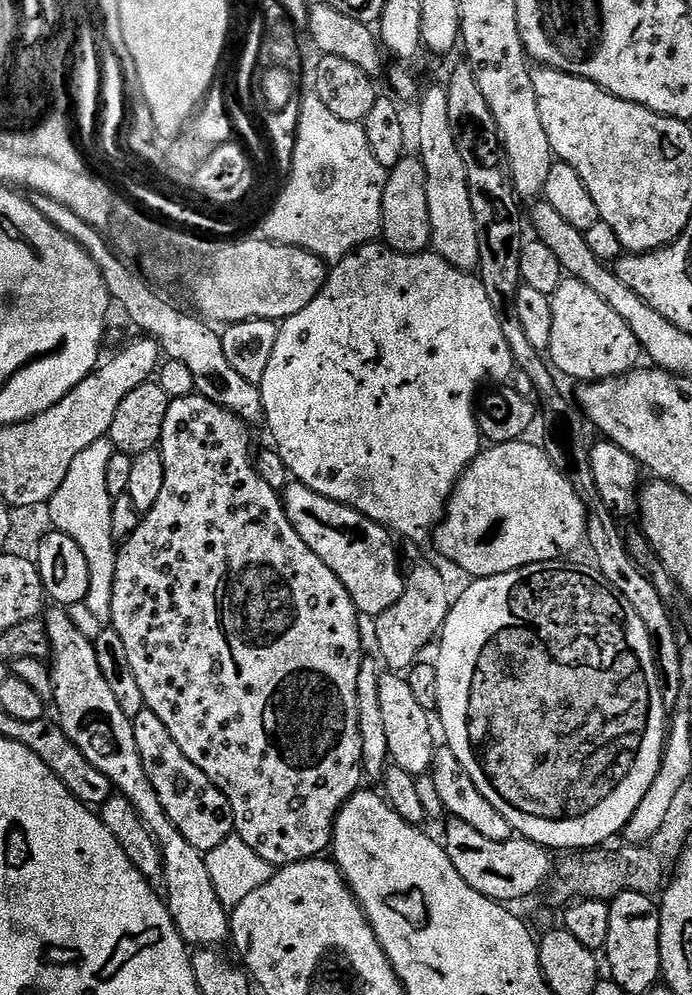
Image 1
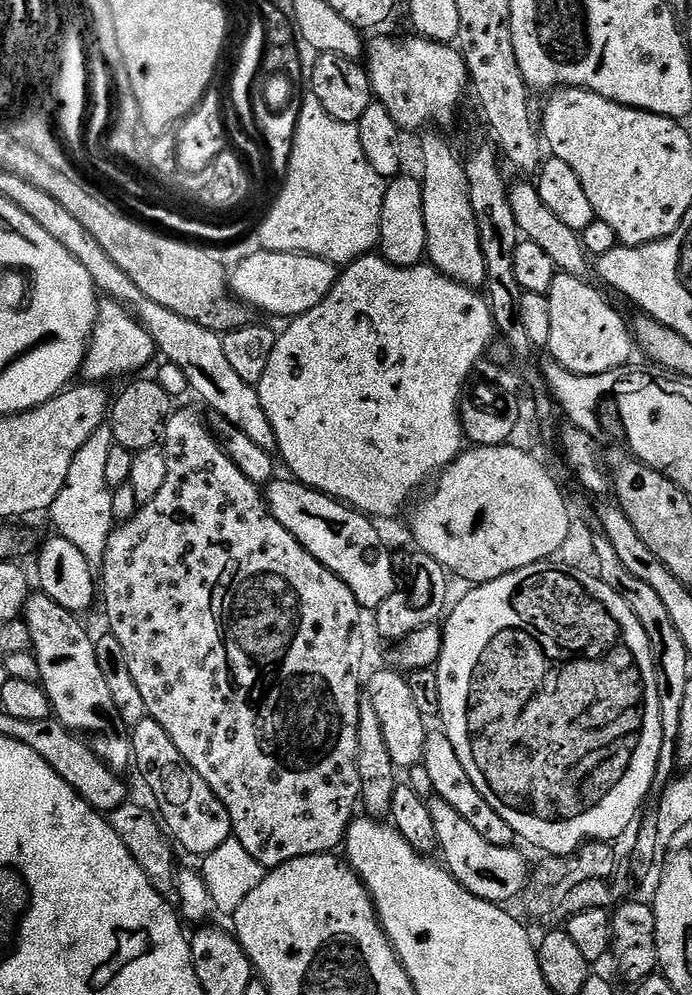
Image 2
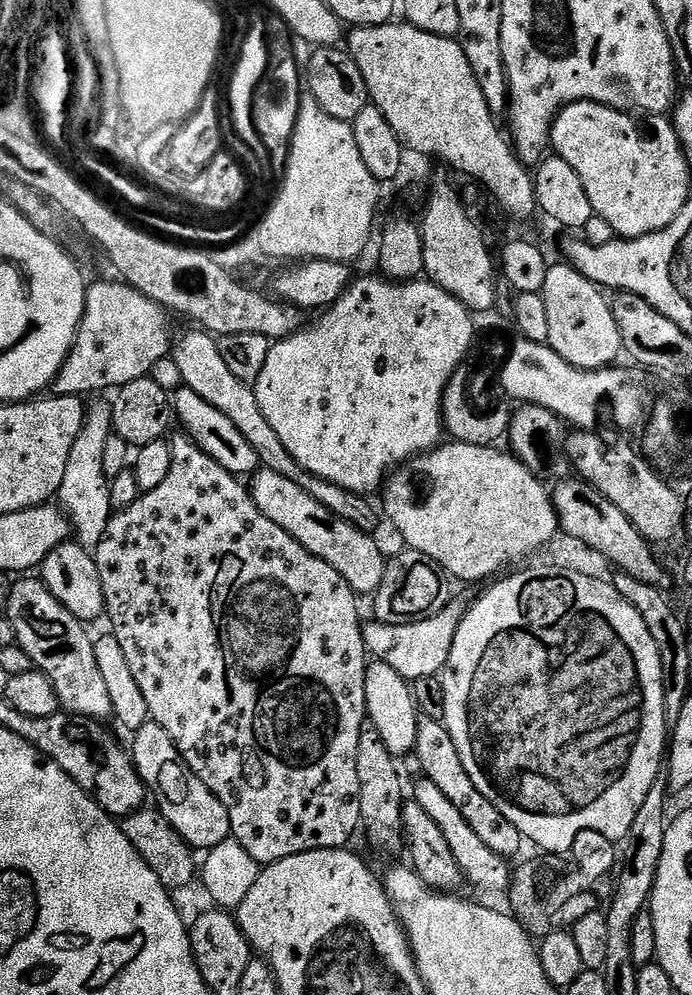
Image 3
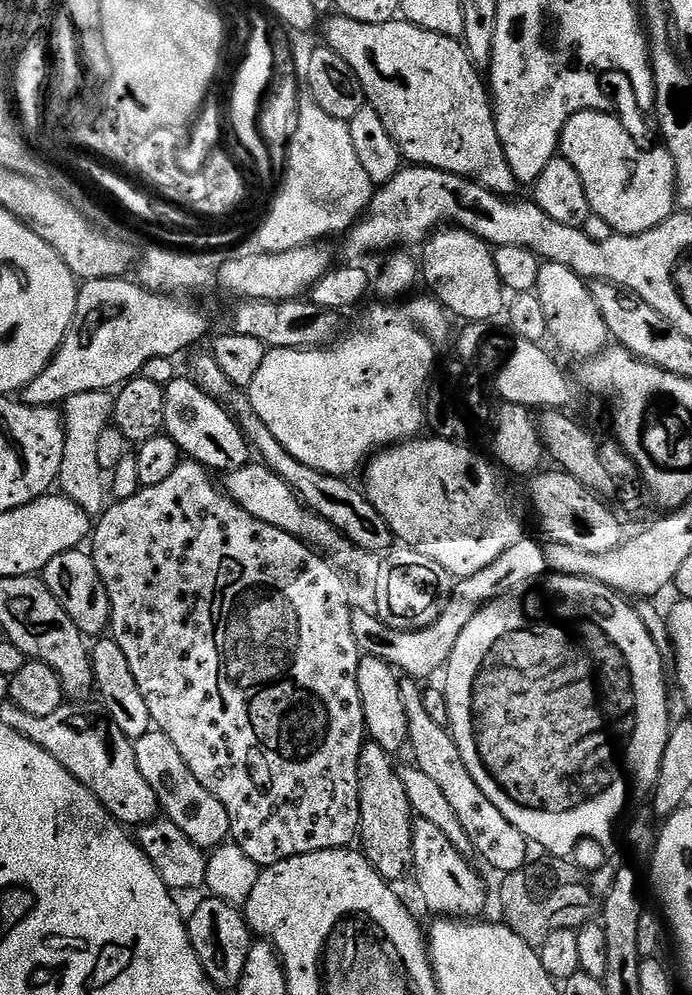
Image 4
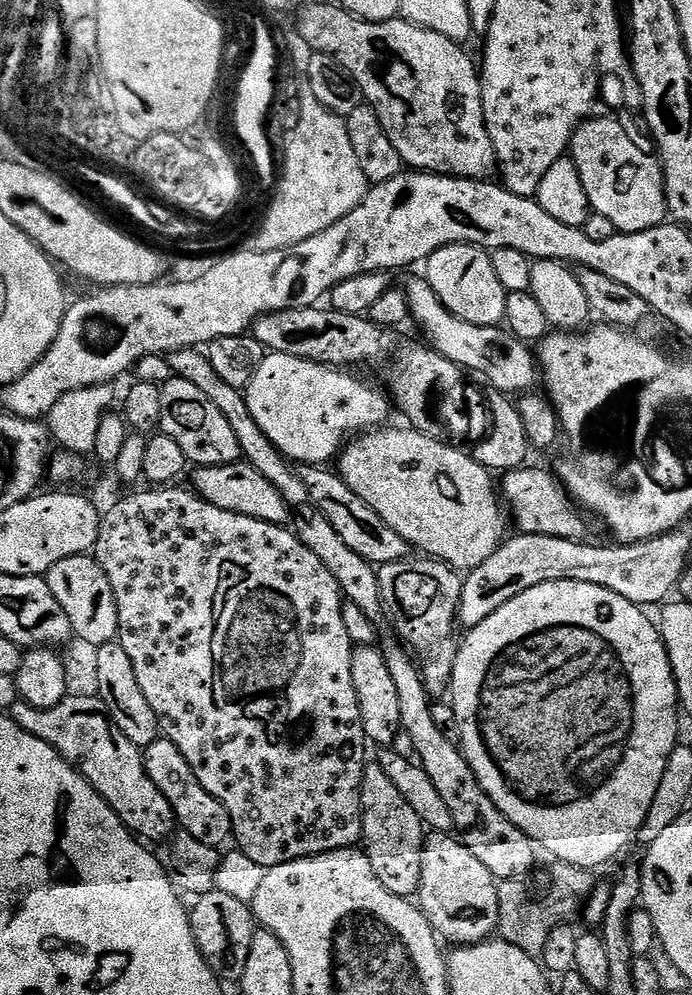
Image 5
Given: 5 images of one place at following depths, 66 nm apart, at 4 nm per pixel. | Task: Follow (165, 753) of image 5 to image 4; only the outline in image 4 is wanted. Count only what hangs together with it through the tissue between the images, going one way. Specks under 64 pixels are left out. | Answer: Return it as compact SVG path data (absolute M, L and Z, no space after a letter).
M153 730L142 734L142 738L134 741L136 745L136 757L138 758L138 770L142 770L142 778L150 782L154 794L158 798L163 815L190 838L200 848L213 850L229 839L232 823L226 814L226 806L190 774L190 766L182 762L182 754L178 754L174 742L166 734Z

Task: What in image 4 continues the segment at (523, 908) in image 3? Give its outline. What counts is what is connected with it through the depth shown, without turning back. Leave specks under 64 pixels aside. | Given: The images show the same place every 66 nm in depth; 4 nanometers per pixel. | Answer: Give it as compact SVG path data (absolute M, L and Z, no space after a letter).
M548 856L533 862L527 863L517 871L507 873L501 879L503 882L500 886L500 904L504 912L502 918L508 928L514 930L531 948L538 950L554 930L577 929L587 923L591 916L589 916L589 908L578 902L572 902L565 909L554 914L554 900L550 898L550 894L546 894L546 898L544 898L544 870L572 868L576 864L574 861Z

